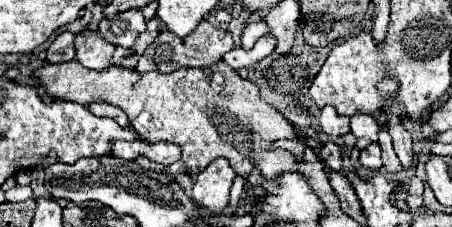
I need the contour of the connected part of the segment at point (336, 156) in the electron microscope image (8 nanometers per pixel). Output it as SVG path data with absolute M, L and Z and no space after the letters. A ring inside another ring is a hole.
M327 142L321 148L321 162L325 162L331 170L341 172L343 170L343 150L341 150L341 146L335 144L335 142Z

